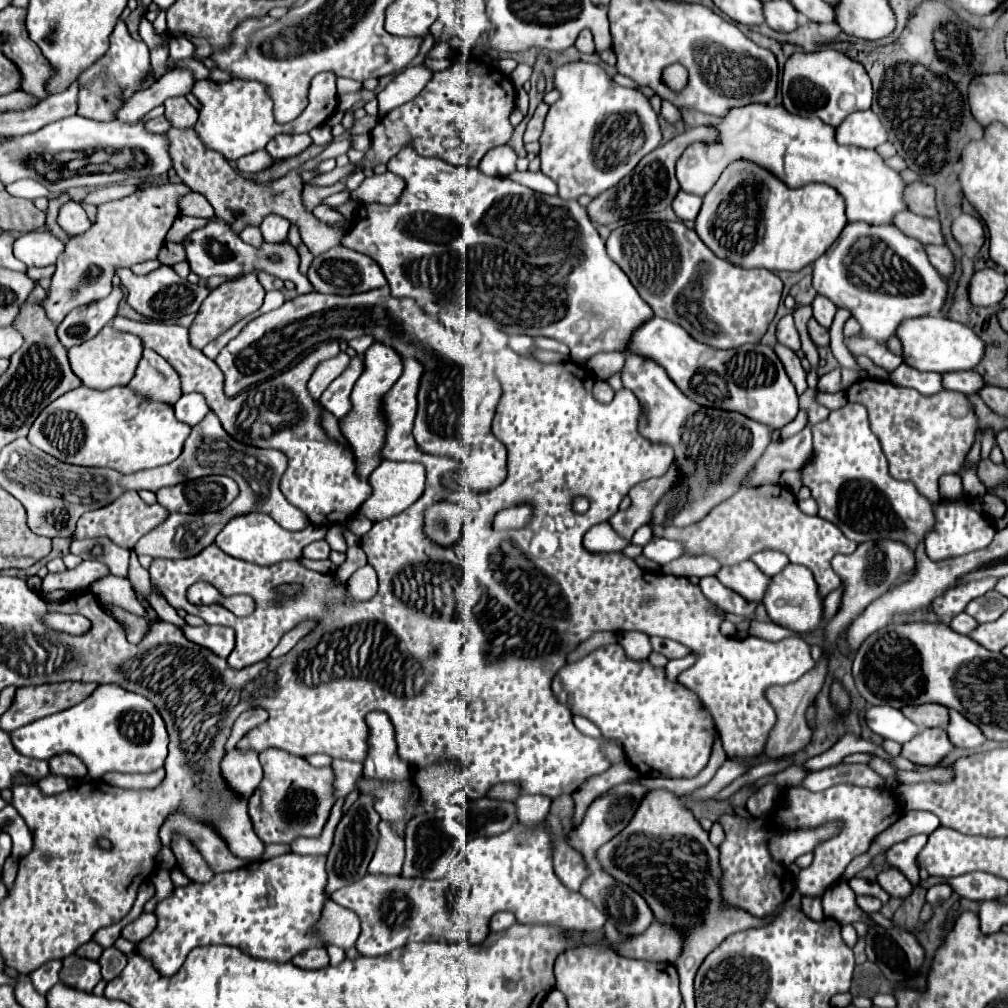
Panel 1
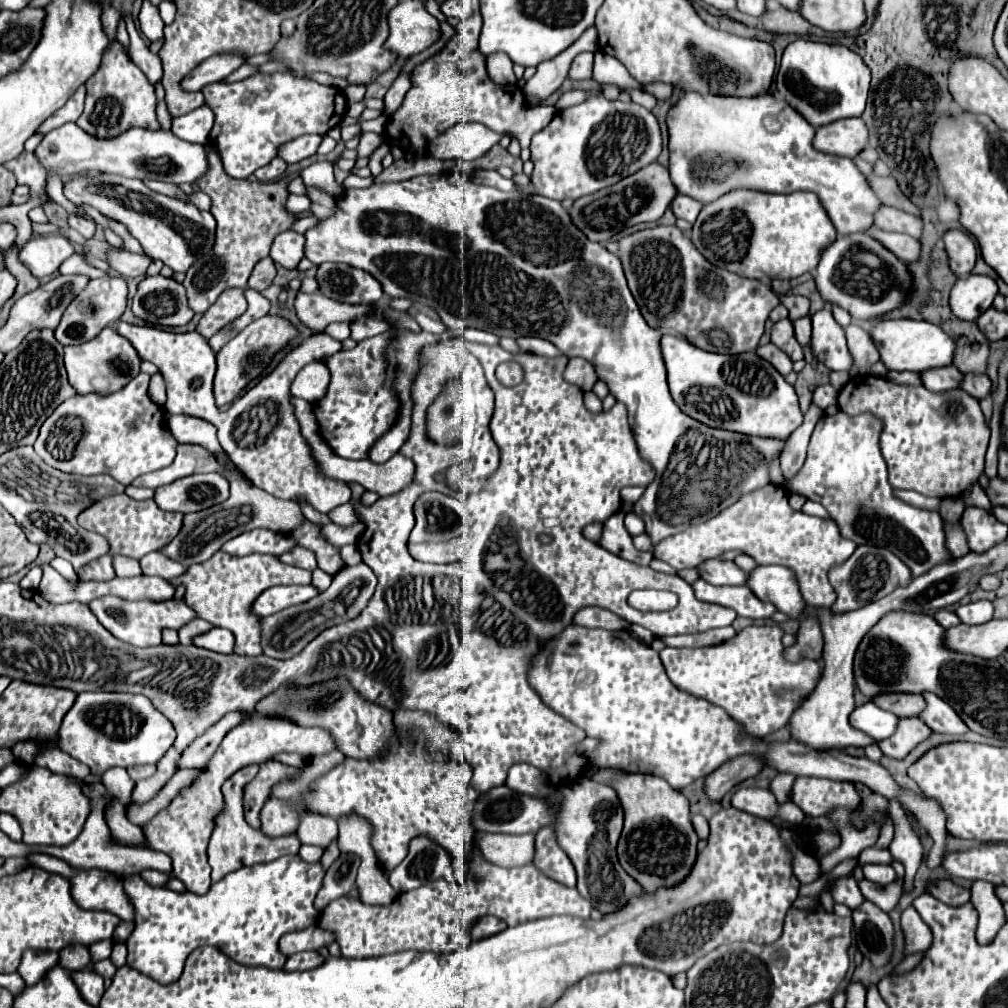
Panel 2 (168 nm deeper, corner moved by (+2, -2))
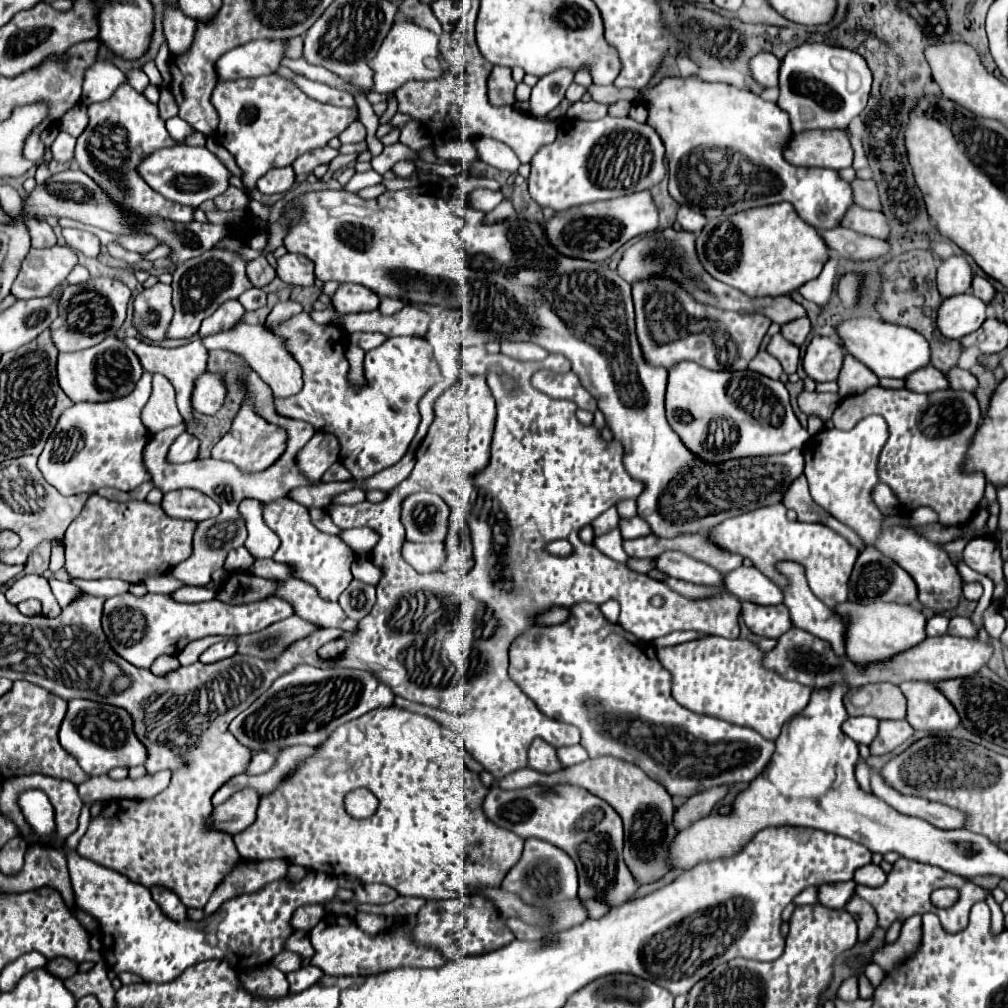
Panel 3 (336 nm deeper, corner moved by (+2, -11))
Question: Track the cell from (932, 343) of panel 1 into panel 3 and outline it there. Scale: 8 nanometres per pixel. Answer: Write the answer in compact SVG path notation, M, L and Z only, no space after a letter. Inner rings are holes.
M850 318L840 322L838 342L850 356L866 364L878 378L906 378L914 370L930 364L930 346L922 334L876 318Z

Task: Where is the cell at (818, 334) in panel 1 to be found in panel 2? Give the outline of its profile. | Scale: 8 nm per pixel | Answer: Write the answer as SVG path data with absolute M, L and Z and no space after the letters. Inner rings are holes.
M802 317L794 321L794 329L796 329L796 339L802 347L810 347L810 339L812 339L812 323L810 317Z

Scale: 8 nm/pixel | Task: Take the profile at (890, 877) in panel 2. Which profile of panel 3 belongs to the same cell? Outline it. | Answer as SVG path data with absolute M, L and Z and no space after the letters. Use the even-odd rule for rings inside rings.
M866 864L854 872L854 882L864 884L864 886L880 886L886 880L886 874L880 866L876 864Z

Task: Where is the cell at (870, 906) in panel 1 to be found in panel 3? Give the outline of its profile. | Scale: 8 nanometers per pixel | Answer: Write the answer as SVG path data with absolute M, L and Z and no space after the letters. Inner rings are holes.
M850 880L850 882L842 882L842 884L822 884L818 886L818 902L822 906L828 906L828 908L844 908L846 902L850 900L852 892L854 892L856 884Z

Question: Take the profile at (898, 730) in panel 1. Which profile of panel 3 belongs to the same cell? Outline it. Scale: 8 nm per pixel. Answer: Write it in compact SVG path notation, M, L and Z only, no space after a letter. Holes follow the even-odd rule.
M870 716L848 718L846 724L842 724L842 732L846 732L846 736L850 736L858 744L870 744L878 732L878 720Z

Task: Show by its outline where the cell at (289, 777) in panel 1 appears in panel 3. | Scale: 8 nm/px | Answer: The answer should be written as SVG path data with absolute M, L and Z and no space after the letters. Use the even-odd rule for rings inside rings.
M250 786L238 790L224 804L214 808L214 816L210 816L210 828L220 828L224 832L238 834L248 828L256 818L258 808L258 792Z

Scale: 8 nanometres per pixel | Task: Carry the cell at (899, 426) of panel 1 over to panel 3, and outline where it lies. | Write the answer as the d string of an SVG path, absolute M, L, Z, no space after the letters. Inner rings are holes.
M874 386L860 396L842 400L832 422L838 430L850 430L870 414L880 414L888 424L888 440L878 458L878 476L880 482L892 488L902 512L912 514L920 506L928 506L938 514L938 524L942 526L968 524L978 510L986 486L982 474L962 472L966 450L980 424L976 396L972 392L954 392L952 388L914 394L906 388L886 390Z

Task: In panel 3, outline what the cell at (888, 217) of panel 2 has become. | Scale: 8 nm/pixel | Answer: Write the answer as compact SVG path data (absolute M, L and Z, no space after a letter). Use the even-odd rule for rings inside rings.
M850 206L850 212L846 212L846 216L842 218L844 228L850 228L854 232L872 236L872 238L886 238L890 228L884 220L884 214L878 210L866 210L860 206Z

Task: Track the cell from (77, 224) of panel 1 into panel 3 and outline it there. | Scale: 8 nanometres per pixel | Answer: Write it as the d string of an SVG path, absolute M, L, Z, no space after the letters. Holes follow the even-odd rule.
M62 228L62 236L70 248L82 252L84 256L96 258L100 254L100 240L90 232L82 232L82 230L74 230L74 228Z

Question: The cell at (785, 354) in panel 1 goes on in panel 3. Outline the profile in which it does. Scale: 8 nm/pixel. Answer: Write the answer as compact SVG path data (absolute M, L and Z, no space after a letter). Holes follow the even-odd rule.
M760 350L760 352L756 354L756 358L750 362L748 368L750 368L752 372L764 374L764 376L774 378L774 380L778 380L780 374L782 374L782 366L780 366L780 362L778 362L774 356L770 356L766 350Z

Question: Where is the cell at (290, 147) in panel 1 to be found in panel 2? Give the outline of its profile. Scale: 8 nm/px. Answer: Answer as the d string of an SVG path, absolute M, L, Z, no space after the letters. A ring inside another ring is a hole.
M302 135L298 139L292 139L290 143L284 143L278 147L278 157L282 157L286 163L298 163L318 151L318 145L322 141L322 135Z

